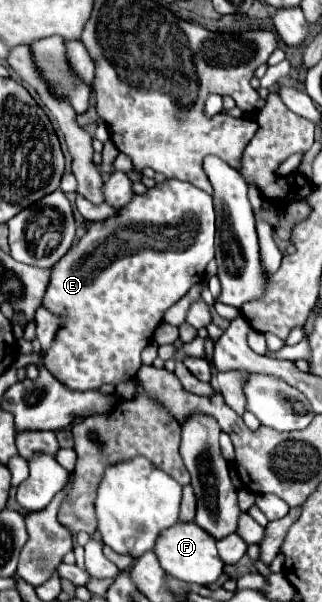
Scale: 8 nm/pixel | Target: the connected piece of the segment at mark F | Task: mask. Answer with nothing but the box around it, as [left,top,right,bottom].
[154,522,224,586]

